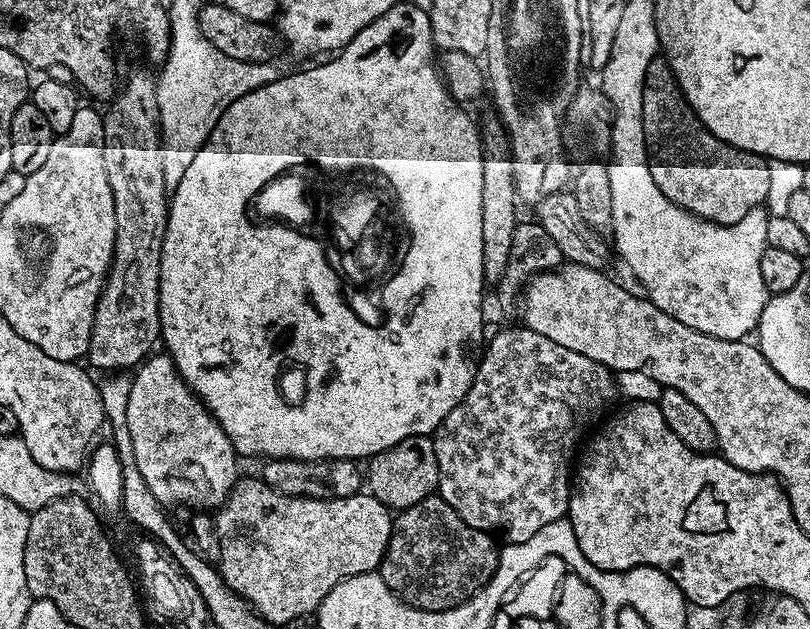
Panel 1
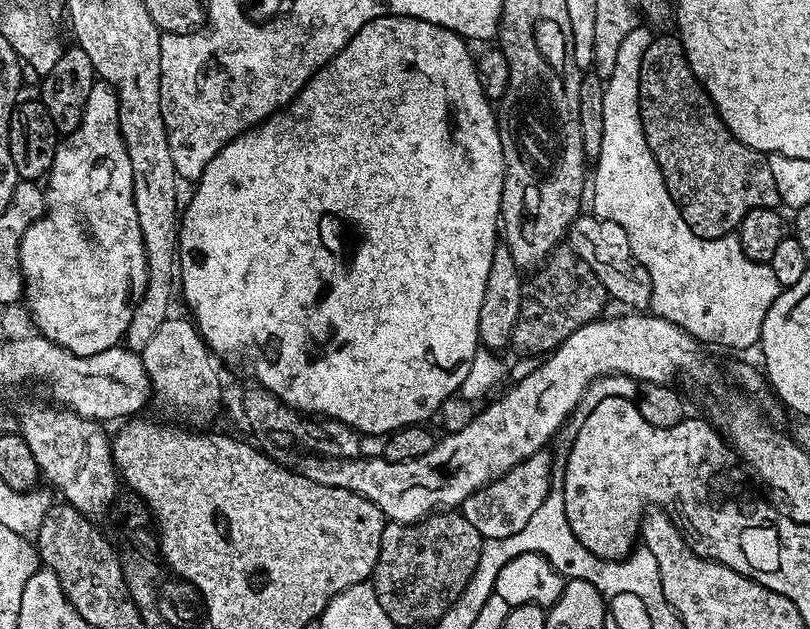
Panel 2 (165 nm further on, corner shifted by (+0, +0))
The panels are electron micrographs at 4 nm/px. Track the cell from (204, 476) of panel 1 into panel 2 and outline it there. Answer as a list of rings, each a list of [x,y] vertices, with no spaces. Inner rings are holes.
[[[191,319],[164,320],[154,338],[146,342],[142,355],[153,393],[161,396],[178,415],[212,416],[219,410],[221,369]]]

